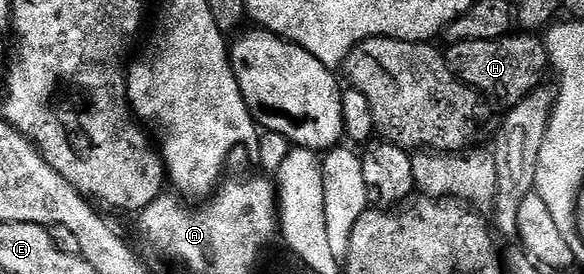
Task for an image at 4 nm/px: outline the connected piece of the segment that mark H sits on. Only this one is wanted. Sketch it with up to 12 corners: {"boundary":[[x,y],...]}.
{"boundary":[[526,31],[451,44],[459,81],[503,107],[543,84],[550,55]]}

